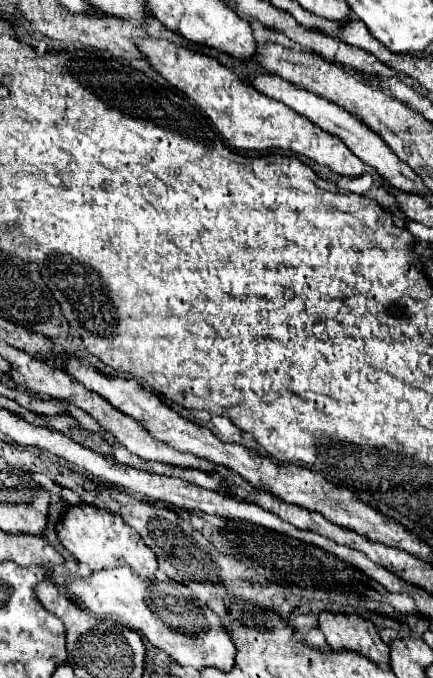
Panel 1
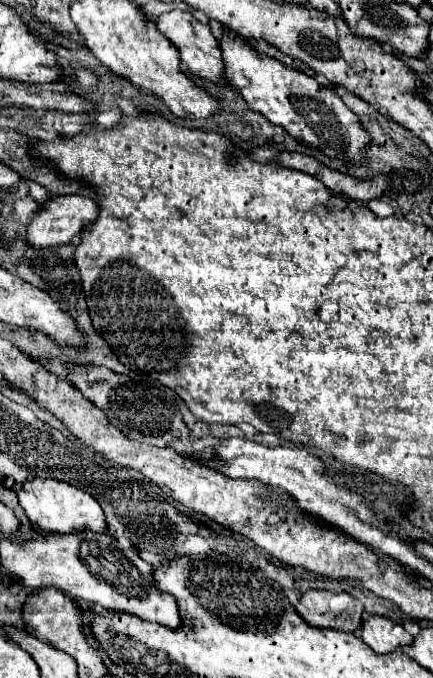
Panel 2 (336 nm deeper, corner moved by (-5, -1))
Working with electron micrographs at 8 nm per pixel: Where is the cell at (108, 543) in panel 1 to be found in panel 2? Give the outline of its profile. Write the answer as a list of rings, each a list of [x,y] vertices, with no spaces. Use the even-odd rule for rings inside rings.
[[[30,478],[16,486],[16,494],[30,522],[44,532],[80,532],[80,530],[102,532],[106,528],[106,518],[100,504],[88,492],[62,480]]]

